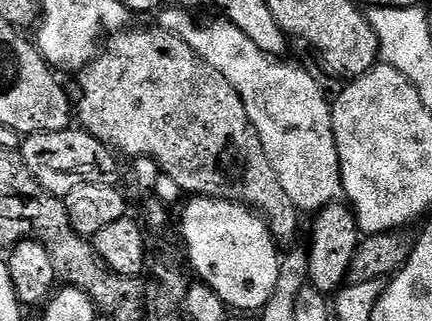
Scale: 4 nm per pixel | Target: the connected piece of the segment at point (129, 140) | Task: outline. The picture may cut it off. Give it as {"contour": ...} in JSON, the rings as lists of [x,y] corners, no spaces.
{"contour":[[[158,25],[152,27],[152,31],[128,29],[116,34],[112,38],[115,40],[112,41],[111,48],[108,51],[106,48],[102,52],[101,58],[98,61],[92,62],[91,66],[78,76],[78,79],[80,78],[80,95],[79,99],[77,95],[77,119],[78,122],[79,119],[83,122],[80,123],[82,130],[89,132],[90,135],[96,135],[102,143],[106,143],[108,147],[114,149],[120,156],[131,155],[130,157],[134,157],[135,159],[151,158],[153,161],[157,161],[162,174],[167,179],[168,177],[171,178],[181,190],[188,191],[186,193],[188,196],[202,197],[204,199],[224,199],[230,203],[242,203],[244,207],[249,207],[252,211],[262,215],[276,244],[294,244],[298,240],[295,238],[299,235],[301,212],[295,208],[293,201],[289,201],[288,194],[281,187],[281,181],[277,181],[277,173],[273,173],[273,165],[261,145],[261,137],[257,133],[253,121],[249,121],[249,113],[245,113],[245,105],[241,101],[237,89],[233,89],[233,85],[229,85],[229,81],[225,81],[225,77],[221,77],[221,73],[217,73],[217,69],[213,69],[213,65],[209,65],[209,61],[197,57],[197,53],[193,53],[193,49],[189,49],[189,45],[185,45],[185,41],[181,41],[181,37],[163,30]]]}

